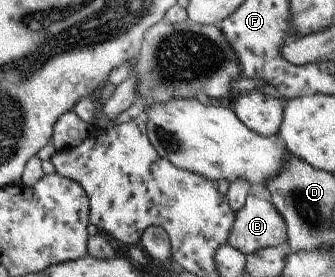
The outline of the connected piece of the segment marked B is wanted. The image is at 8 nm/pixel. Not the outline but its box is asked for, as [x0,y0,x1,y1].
[227,193,286,257]

